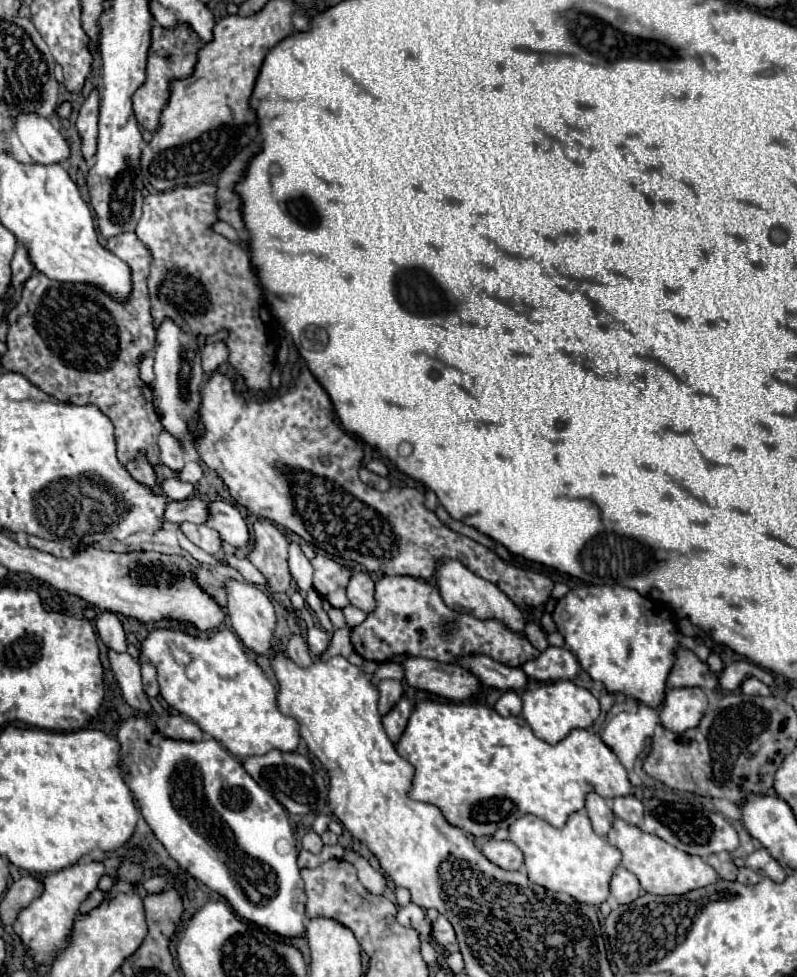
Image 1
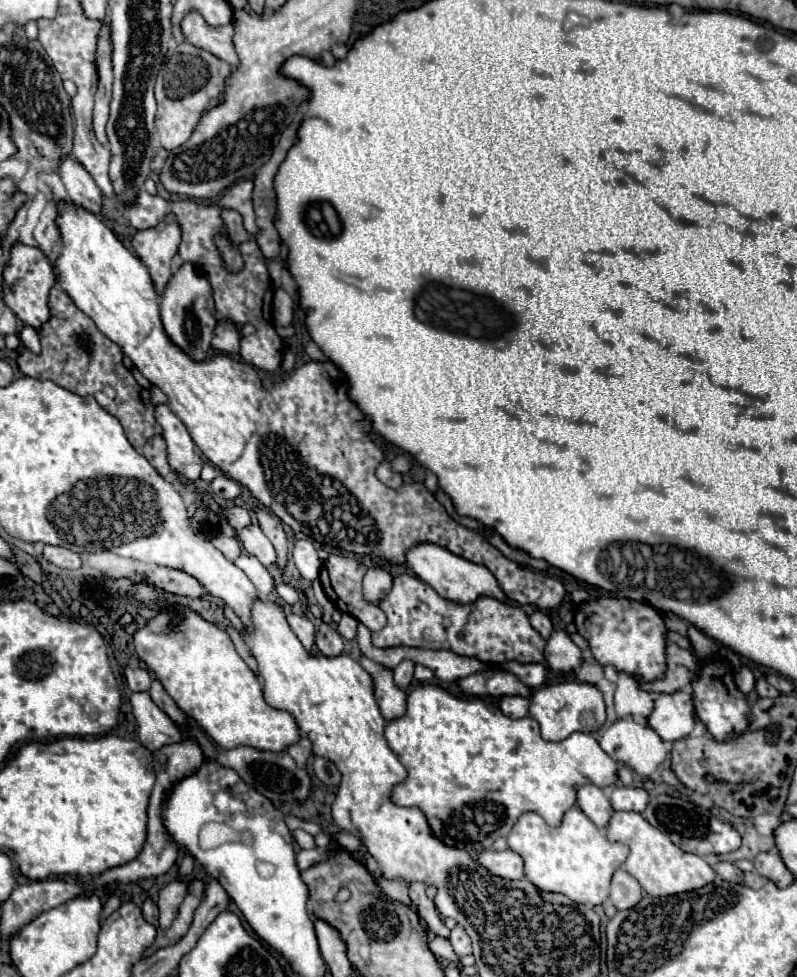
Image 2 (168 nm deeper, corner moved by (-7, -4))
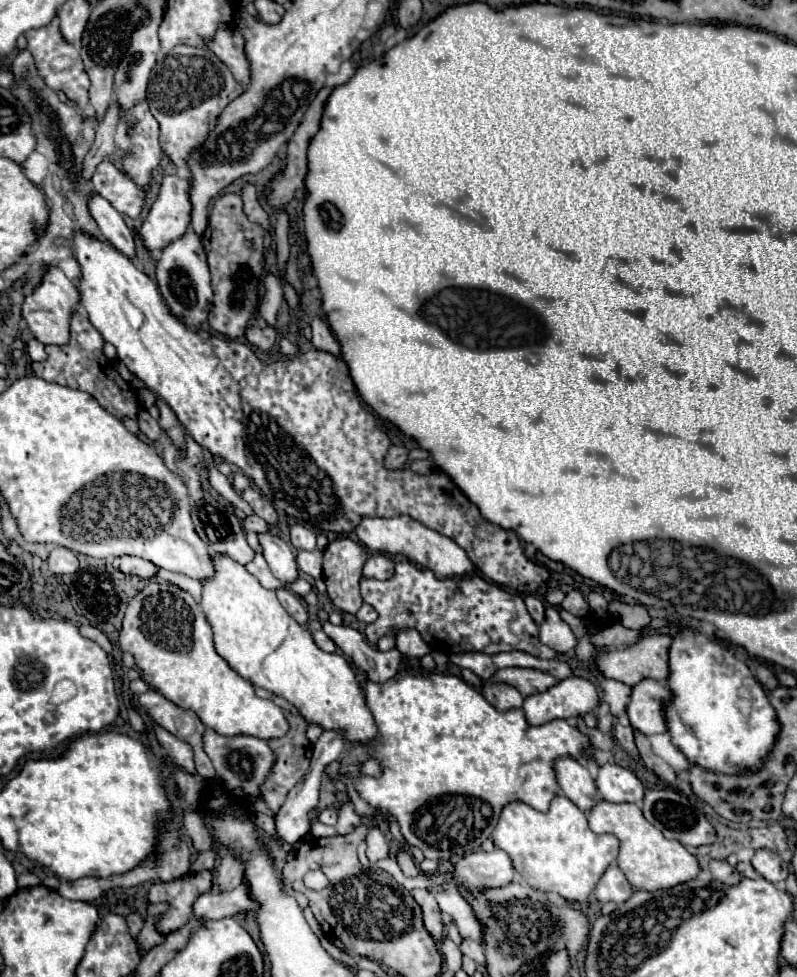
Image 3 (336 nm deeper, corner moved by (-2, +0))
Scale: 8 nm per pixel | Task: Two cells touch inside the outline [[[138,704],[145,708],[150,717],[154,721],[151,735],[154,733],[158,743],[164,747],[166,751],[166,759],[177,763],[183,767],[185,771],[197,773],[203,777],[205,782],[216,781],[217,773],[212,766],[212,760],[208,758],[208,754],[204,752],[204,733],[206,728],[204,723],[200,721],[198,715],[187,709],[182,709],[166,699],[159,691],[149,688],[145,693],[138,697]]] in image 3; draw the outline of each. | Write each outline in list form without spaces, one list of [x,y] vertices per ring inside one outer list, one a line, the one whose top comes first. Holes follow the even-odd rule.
[[[151,688],[140,694],[138,704],[145,708],[154,722],[164,727],[177,739],[186,741],[192,746],[195,771],[205,782],[216,781],[217,773],[212,766],[212,760],[204,752],[203,739],[207,727],[196,713],[178,707],[159,691]]]
[[[154,722],[153,724],[151,735],[154,733],[156,739],[158,739],[158,743],[164,747],[164,751],[166,751],[166,756],[164,757],[173,763],[177,763],[177,765],[183,767],[185,771],[196,773],[192,746],[186,743],[186,741],[181,741],[181,739],[174,737],[172,733],[166,731],[166,729],[158,725],[158,723]]]

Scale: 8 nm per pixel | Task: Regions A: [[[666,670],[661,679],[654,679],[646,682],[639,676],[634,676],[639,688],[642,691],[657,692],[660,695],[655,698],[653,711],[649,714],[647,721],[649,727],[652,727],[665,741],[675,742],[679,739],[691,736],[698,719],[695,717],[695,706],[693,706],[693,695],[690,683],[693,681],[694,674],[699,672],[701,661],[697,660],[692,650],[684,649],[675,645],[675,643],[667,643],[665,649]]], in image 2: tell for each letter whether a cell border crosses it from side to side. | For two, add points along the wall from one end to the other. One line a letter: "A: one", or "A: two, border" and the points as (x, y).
A: two, border (688, 688), (667, 693), (662, 692), (660, 694)

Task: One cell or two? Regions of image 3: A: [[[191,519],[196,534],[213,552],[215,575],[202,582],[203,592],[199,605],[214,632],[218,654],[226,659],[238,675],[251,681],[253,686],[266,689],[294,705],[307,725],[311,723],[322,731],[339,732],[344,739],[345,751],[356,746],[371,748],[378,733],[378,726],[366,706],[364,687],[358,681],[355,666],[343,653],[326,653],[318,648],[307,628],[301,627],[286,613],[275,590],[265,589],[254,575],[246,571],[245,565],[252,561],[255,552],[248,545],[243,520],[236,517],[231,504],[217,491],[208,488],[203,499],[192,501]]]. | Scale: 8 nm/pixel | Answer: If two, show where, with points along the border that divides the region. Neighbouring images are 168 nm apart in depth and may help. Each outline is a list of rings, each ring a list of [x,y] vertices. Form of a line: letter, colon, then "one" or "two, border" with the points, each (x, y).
A: two, border (213, 554), (230, 556), (244, 565)

